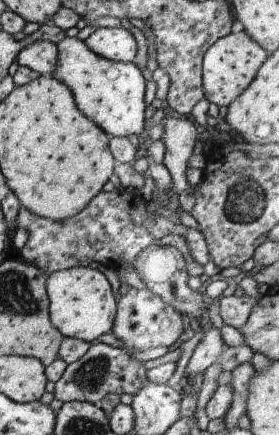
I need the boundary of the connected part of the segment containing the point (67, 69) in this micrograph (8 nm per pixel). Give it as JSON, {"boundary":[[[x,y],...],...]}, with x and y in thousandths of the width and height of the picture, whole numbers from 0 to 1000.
{"boundary":[[[237,83],[204,103],[211,133],[183,172],[251,202],[269,244],[391,317],[516,308],[523,184],[498,154],[348,129],[280,85]]]}

